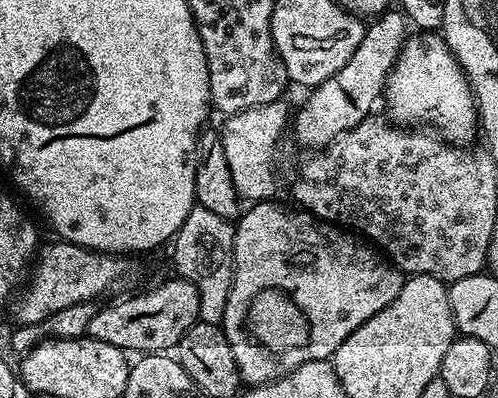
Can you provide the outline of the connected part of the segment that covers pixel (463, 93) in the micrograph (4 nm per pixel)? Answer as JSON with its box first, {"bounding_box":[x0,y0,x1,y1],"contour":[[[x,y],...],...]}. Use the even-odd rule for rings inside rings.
{"bounding_box":[382,30,478,144],"contour":[[[424,30],[415,36],[409,35],[400,48],[398,58],[394,62],[392,72],[384,83],[382,93],[383,103],[388,103],[387,115],[400,126],[431,126],[441,137],[446,140],[464,144],[478,132],[478,109],[476,98],[472,95],[472,87],[468,85],[468,79],[461,68],[460,63],[454,58],[454,54],[448,49],[448,43],[443,35],[432,30]]]}

